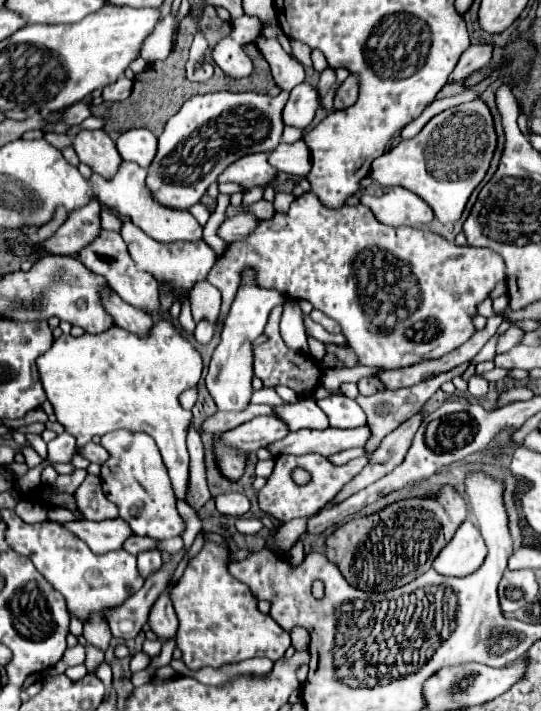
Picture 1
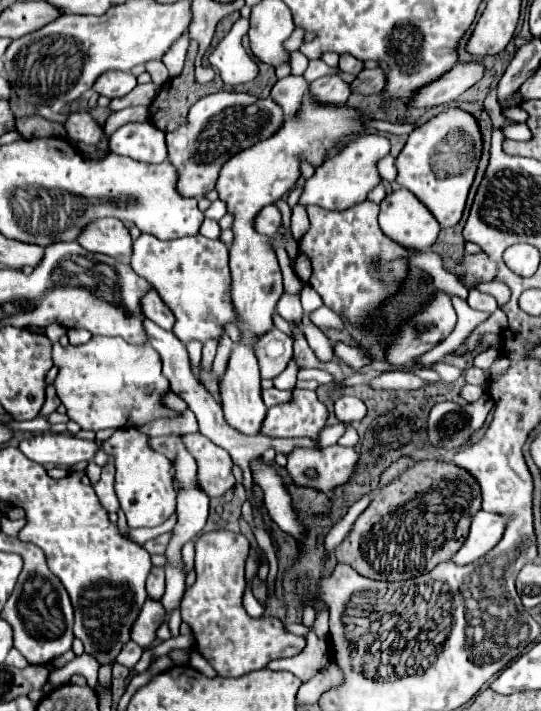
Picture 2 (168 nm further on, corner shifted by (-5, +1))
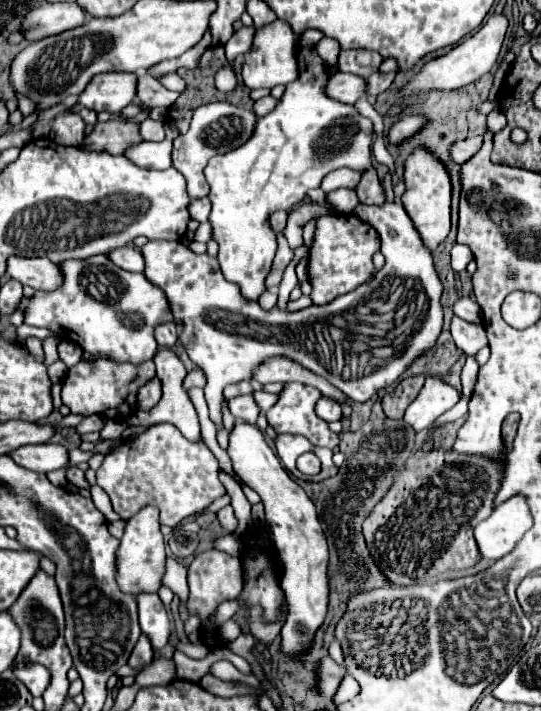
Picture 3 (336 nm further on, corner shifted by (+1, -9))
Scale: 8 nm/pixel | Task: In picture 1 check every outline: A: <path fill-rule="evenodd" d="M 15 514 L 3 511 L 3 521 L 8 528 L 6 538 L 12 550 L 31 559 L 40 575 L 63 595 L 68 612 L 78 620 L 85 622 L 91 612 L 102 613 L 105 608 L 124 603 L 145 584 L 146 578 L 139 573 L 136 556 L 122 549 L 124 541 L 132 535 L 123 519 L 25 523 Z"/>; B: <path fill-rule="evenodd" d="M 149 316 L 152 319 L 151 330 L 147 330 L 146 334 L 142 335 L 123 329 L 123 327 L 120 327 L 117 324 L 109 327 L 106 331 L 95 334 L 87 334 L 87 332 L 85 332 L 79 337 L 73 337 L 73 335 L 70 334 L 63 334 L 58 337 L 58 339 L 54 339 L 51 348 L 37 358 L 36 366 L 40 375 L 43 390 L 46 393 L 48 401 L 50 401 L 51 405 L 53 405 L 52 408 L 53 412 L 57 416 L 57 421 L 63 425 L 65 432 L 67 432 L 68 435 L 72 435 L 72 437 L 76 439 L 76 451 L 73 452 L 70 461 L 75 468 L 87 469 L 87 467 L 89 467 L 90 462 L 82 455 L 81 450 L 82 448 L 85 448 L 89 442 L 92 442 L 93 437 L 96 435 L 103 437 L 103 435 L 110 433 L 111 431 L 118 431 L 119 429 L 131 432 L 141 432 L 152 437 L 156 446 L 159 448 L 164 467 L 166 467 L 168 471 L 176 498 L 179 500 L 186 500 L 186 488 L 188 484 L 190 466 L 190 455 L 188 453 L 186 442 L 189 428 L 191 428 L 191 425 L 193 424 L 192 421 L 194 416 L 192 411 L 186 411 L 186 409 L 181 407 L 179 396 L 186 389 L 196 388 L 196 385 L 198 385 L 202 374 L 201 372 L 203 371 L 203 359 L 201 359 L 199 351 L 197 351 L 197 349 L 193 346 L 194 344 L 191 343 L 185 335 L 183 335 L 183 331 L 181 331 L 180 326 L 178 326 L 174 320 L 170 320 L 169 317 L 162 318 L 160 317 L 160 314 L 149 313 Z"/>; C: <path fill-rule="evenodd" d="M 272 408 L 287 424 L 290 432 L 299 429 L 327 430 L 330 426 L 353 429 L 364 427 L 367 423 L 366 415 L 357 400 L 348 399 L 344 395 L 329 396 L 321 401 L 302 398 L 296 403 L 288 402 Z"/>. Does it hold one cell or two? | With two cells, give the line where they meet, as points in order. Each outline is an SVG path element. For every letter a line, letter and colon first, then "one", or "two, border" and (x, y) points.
A: two, border (61, 525), (78, 536), (94, 553), (102, 554), (105, 551), (121, 548)
B: one
C: two, border (316, 401), (316, 404), (326, 416), (330, 425)

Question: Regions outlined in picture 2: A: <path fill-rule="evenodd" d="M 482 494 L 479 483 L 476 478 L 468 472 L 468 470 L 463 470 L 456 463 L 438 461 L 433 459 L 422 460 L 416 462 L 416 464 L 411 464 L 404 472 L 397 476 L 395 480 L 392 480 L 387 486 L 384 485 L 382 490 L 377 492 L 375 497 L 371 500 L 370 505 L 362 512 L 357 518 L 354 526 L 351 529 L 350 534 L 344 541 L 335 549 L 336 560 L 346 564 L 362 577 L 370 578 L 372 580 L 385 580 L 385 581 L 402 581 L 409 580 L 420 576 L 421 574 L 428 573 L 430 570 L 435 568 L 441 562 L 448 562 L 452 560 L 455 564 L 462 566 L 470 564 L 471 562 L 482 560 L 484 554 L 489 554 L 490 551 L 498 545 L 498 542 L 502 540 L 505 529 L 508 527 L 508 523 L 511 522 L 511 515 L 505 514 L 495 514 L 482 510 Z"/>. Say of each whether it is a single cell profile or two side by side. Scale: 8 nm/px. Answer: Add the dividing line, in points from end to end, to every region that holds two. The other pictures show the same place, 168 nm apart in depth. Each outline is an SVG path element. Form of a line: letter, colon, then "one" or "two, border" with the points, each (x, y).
A: two, border (480, 508), (471, 518), (466, 539), (451, 559)

